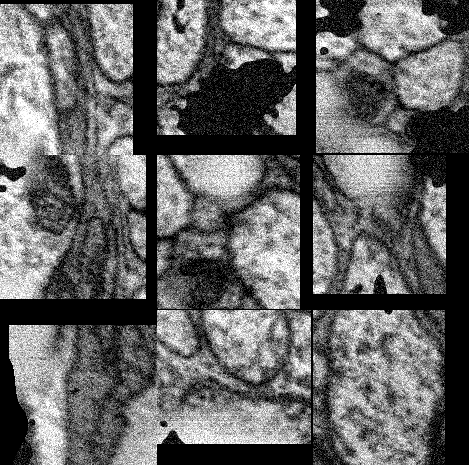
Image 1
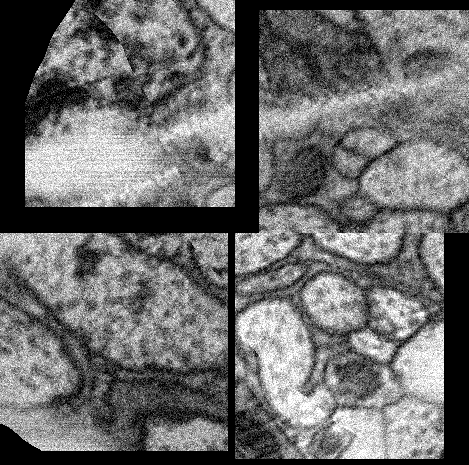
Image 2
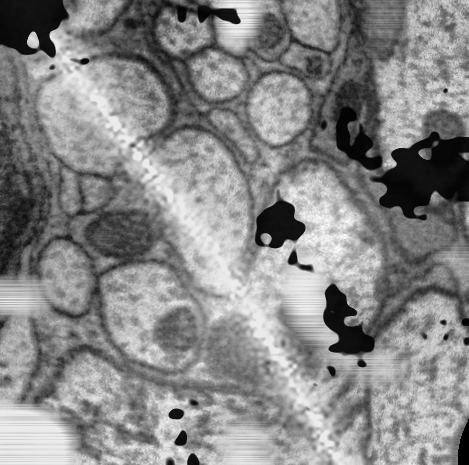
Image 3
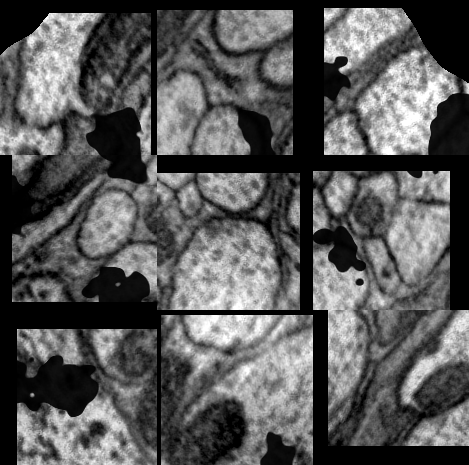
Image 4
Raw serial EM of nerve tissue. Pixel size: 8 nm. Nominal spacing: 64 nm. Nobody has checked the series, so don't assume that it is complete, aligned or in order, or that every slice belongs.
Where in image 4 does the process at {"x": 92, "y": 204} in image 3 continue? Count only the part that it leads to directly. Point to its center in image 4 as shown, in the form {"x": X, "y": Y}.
{"x": 157, "y": 195}

